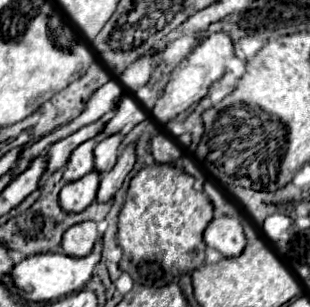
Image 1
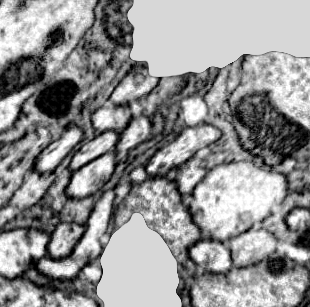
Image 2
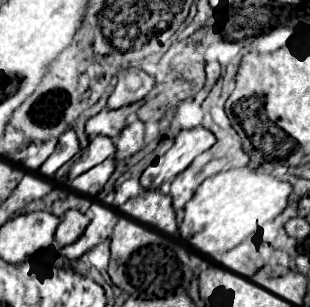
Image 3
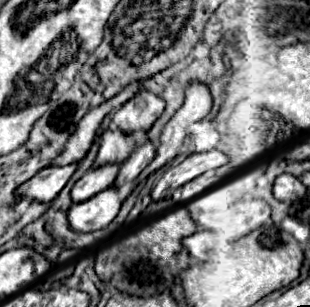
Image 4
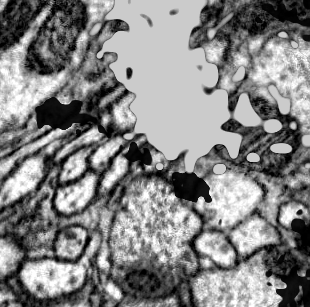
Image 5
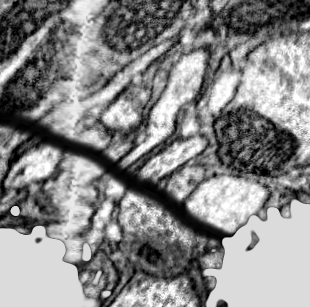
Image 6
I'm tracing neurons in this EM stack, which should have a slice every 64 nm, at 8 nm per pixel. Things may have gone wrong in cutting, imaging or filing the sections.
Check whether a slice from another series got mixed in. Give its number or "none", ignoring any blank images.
none

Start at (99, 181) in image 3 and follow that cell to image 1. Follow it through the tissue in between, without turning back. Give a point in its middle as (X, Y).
(74, 199)

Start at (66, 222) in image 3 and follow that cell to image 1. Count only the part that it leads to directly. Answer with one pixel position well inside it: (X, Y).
(80, 240)

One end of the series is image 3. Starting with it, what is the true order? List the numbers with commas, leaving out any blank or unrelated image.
3, 2, 4, 6, 5, 1

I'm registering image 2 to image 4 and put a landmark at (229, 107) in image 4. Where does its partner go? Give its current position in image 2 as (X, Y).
(218, 79)

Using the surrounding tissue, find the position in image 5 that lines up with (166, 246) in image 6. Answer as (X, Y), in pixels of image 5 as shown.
(154, 273)

